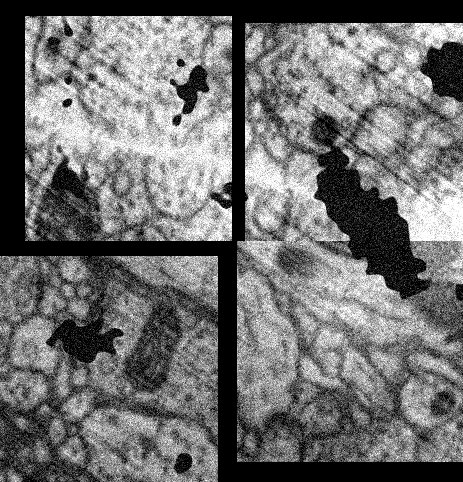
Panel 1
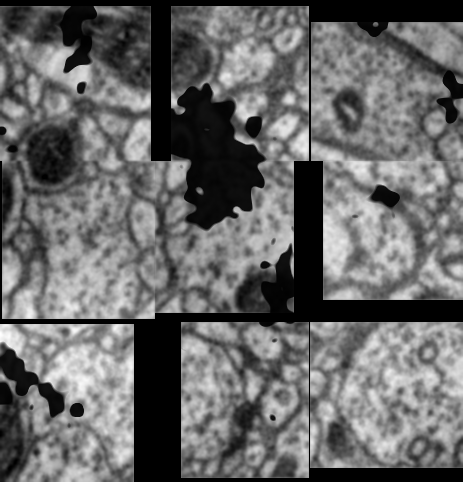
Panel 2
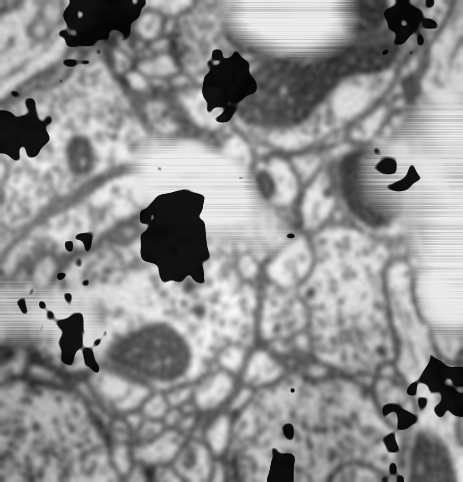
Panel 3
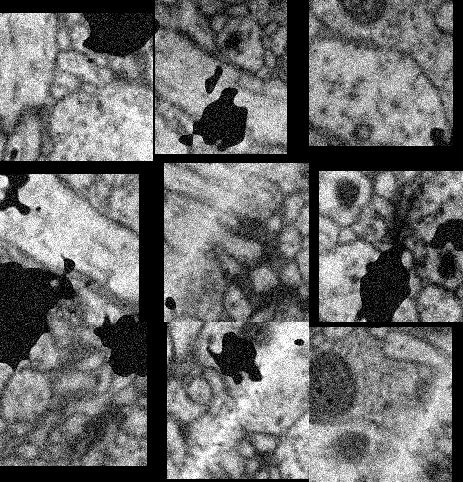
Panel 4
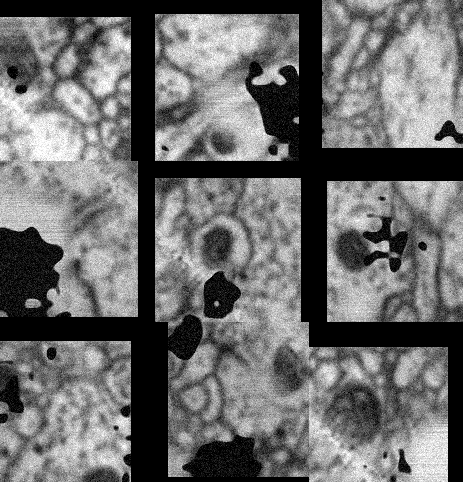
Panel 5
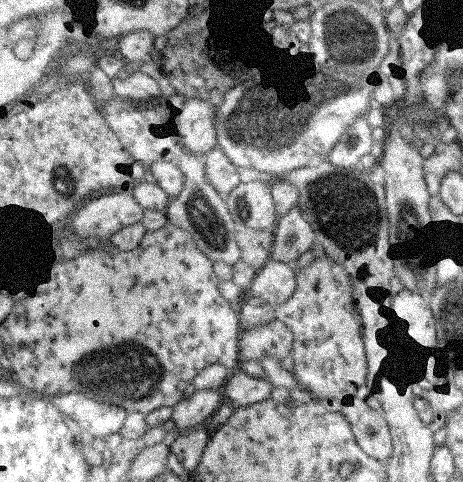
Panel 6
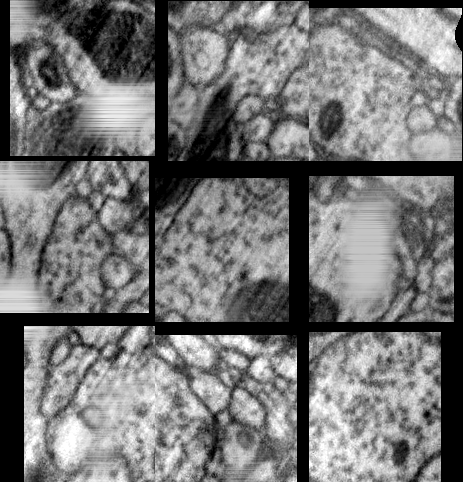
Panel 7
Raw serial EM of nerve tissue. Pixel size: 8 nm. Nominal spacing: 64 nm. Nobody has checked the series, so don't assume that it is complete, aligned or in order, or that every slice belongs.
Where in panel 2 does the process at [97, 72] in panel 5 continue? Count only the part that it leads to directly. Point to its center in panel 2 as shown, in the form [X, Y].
[247, 63]

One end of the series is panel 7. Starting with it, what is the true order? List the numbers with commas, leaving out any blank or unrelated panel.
7, 6, 3, 2, 1, 4, 5

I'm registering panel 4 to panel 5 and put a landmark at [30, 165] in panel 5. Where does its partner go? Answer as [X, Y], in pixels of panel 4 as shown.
[376, 97]

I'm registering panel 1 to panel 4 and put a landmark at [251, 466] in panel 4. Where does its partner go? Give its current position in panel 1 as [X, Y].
[110, 175]

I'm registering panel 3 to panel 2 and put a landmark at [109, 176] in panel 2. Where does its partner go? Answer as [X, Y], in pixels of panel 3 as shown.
[323, 218]

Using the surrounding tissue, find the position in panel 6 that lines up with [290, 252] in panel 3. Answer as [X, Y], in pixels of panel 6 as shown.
[268, 276]

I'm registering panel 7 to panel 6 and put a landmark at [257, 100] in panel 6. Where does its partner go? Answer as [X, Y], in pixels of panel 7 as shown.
[143, 33]

